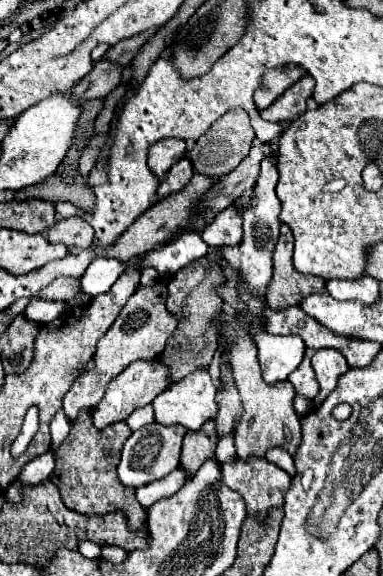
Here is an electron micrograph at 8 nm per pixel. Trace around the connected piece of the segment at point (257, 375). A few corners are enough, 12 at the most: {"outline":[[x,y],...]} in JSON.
{"outline":[[236,340],[230,364],[244,414],[238,456],[270,448],[294,456],[302,426],[288,380],[262,380],[254,340]]}

